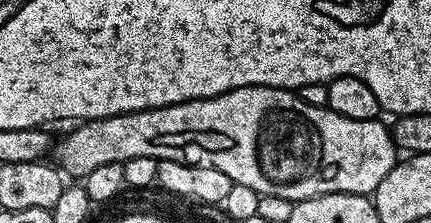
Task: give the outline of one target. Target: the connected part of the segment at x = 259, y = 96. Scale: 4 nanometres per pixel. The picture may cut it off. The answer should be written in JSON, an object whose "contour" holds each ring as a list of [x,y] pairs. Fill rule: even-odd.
{"contour":[[[240,87],[222,95],[216,95],[210,99],[192,99],[186,103],[176,103],[175,105],[167,105],[166,107],[156,107],[155,109],[147,109],[146,111],[136,111],[135,113],[127,113],[126,115],[116,115],[115,117],[107,117],[106,119],[91,119],[82,122],[80,125],[74,126],[77,128],[70,135],[65,135],[62,139],[58,138],[56,140],[55,156],[57,155],[57,159],[55,158],[55,163],[66,176],[77,175],[77,177],[83,177],[87,173],[92,173],[94,169],[99,169],[99,165],[111,165],[112,163],[124,164],[129,159],[134,159],[135,157],[151,157],[158,161],[170,159],[171,161],[179,161],[180,163],[190,163],[196,167],[219,169],[219,173],[227,173],[227,177],[231,177],[233,183],[247,185],[249,188],[258,191],[261,196],[270,195],[271,197],[283,197],[284,199],[294,201],[319,197],[320,195],[330,195],[331,193],[372,196],[373,190],[379,185],[379,181],[383,181],[383,177],[387,177],[387,173],[391,173],[391,169],[399,162],[399,148],[393,141],[390,128],[388,126],[384,127],[381,122],[380,118],[355,121],[354,119],[348,119],[339,113],[335,113],[329,106],[316,107],[315,105],[307,105],[307,101],[303,101],[292,90],[283,87]]]}

